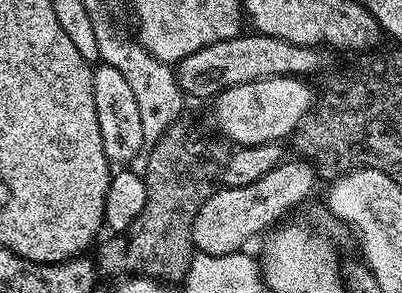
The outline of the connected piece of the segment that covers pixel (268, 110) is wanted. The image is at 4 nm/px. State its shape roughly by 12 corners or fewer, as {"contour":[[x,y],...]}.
{"contour":[[298,77],[229,87],[214,123],[234,145],[293,136],[316,102]]}

